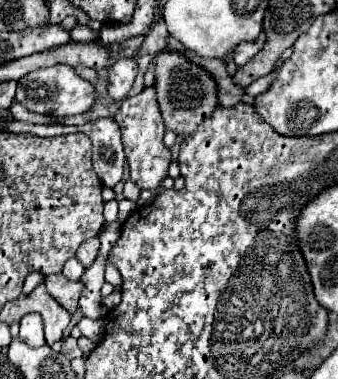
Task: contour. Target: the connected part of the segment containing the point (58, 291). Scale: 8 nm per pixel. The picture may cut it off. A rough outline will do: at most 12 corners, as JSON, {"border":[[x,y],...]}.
{"border":[[63,274],[45,276],[45,288],[67,312],[75,312],[83,290]]}

